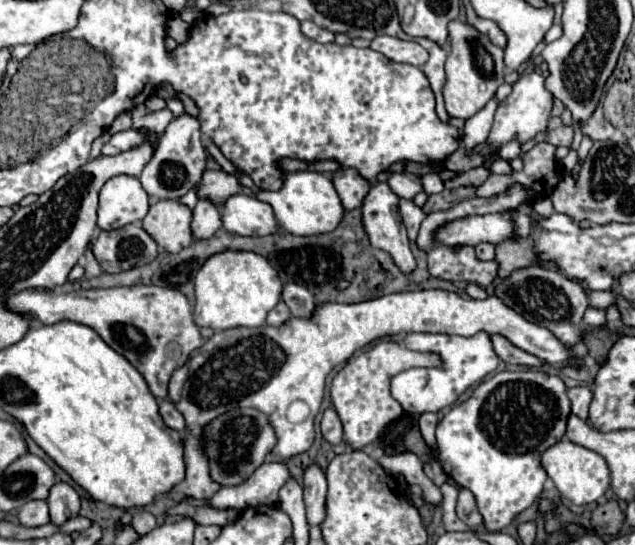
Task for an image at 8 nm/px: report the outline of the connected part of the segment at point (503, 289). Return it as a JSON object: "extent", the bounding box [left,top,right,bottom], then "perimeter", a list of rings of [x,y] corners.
{"extent":[493,264,589,346],"perimeter":[[[539,264],[513,270],[505,280],[495,282],[493,294],[501,298],[517,314],[521,314],[525,320],[537,322],[539,326],[551,330],[565,346],[573,346],[575,342],[581,342],[583,330],[579,324],[589,304],[589,298],[585,288],[577,280],[563,276],[559,270],[545,268]]]}

